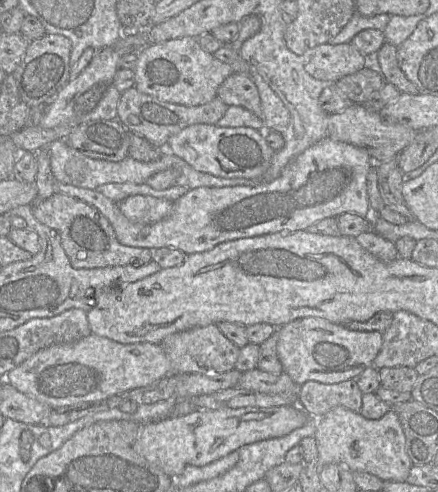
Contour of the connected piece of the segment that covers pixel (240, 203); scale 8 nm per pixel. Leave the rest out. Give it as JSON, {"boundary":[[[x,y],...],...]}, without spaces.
{"boundary":[[[326,137],[298,155],[274,179],[266,179],[252,186],[199,187],[189,190],[187,194],[174,201],[172,211],[166,218],[149,225],[129,220],[119,210],[116,202],[105,197],[96,189],[79,188],[56,182],[56,191],[91,204],[100,210],[112,225],[117,240],[123,245],[148,249],[175,248],[190,255],[208,251],[226,241],[307,230],[323,219],[337,218],[344,213],[356,213],[369,219],[367,175],[373,165],[374,162],[366,151]]]}

